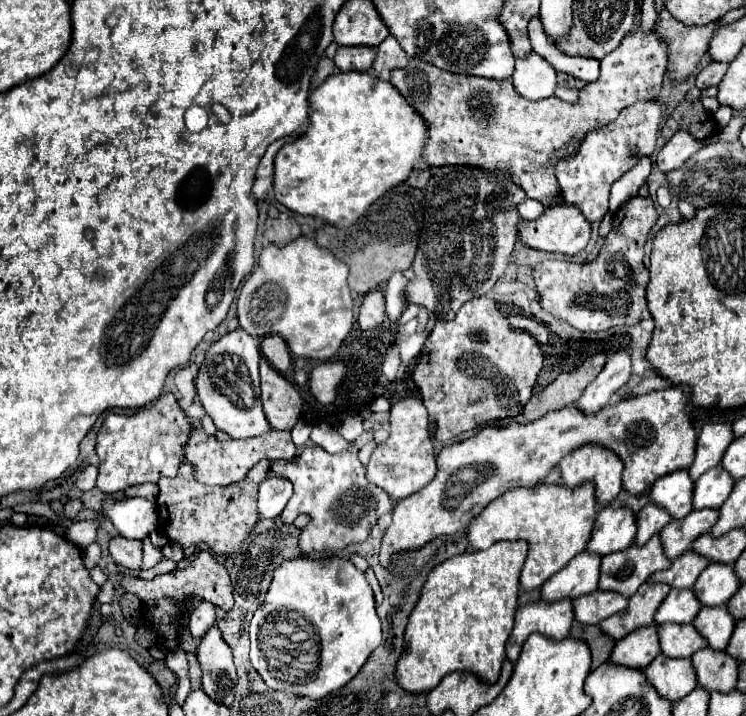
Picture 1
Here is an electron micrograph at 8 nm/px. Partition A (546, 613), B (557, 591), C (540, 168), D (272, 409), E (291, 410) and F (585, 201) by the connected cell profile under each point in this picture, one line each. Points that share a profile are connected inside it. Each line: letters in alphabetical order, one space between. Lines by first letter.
A
B
C
D E
F

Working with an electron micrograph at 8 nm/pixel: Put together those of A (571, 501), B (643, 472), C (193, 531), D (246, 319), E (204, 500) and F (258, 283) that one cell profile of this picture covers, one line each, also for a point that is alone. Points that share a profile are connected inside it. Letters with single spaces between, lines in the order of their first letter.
A
B
C E
D F

